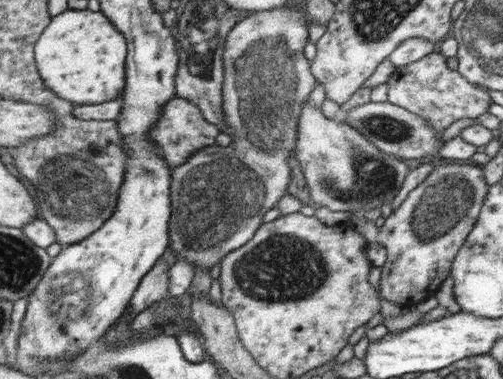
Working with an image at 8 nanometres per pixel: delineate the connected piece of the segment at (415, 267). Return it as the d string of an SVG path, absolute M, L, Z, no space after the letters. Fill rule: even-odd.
M437 160L433 164L432 171L412 191L407 193L403 203L397 207L385 219L381 227L375 227L375 223L364 220L362 214L357 214L349 220L361 235L365 235L365 241L375 242L386 249L386 261L381 265L381 277L379 277L379 291L381 297L397 305L415 305L431 297L439 287L439 283L452 273L453 259L457 250L468 238L469 231L475 226L475 217L479 213L479 207L484 205L483 197L487 193L487 184L483 179L483 173L473 165L443 165Z

